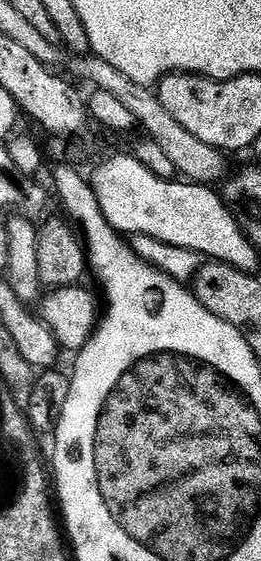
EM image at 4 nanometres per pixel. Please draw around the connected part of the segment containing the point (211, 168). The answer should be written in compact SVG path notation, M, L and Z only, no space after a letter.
M79 57L74 62L76 77L92 83L95 91L113 93L113 97L117 97L117 101L121 101L121 105L125 105L125 109L133 113L136 124L147 130L144 131L146 138L157 141L157 145L161 145L161 149L173 161L176 172L184 180L192 184L215 185L219 178L222 180L228 174L226 173L228 156L213 145L205 145L201 137L193 137L193 133L189 133L189 129L185 129L181 121L173 121L169 109L161 105L158 94L151 87L142 87L137 81L129 81L125 73L113 69L109 61L98 57Z

